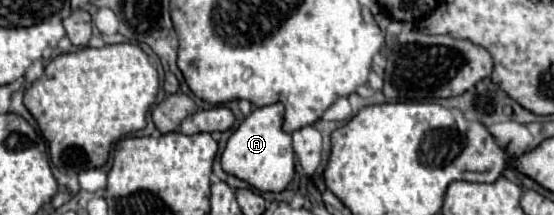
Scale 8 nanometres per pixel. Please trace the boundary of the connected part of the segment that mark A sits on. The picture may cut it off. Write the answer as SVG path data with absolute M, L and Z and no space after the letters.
M281 103L257 107L229 137L227 147L221 155L223 169L247 181L257 191L275 191L275 193L283 191L295 175L295 153L291 145L291 135L285 133L281 125L283 125Z

